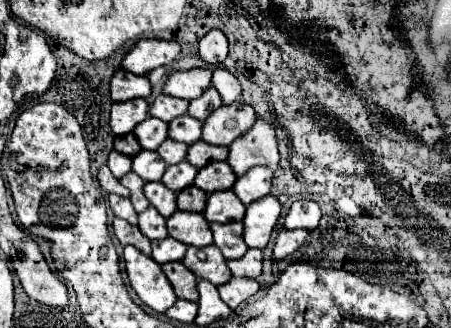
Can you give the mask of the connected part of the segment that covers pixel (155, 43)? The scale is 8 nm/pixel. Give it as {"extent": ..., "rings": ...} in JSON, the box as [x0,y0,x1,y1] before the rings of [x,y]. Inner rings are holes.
{"extent":[122,39,180,75],"rings":[[[140,39],[136,47],[124,57],[122,67],[136,75],[148,75],[156,67],[170,65],[178,55],[180,55],[180,43],[176,41]]]}

